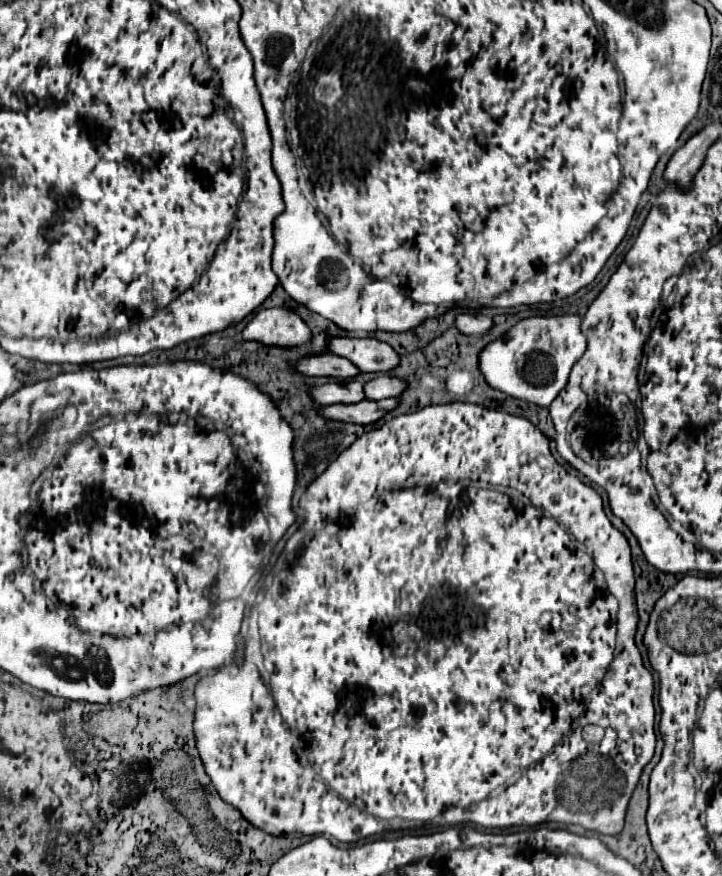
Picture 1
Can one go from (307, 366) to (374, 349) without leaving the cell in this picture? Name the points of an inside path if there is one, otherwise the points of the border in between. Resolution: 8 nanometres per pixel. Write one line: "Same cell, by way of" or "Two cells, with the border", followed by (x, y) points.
Two cells, with the border (329, 352), (347, 358), (348, 360), (350, 360), (350, 362), (352, 362), (352, 364), (355, 364), (361, 370), (361, 372)

